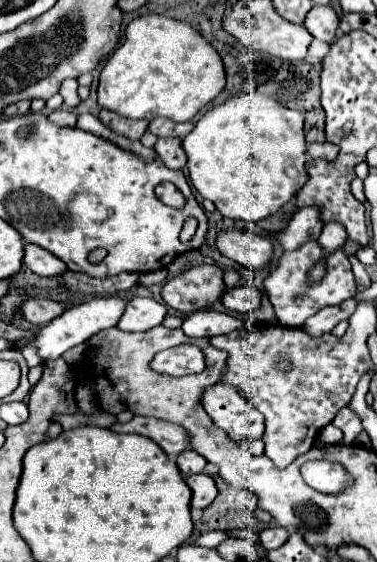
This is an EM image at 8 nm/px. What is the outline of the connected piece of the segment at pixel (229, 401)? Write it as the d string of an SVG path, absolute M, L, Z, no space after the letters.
M227 383L211 385L203 391L201 401L213 423L227 431L231 439L259 439L263 435L265 417L249 405L237 387Z

